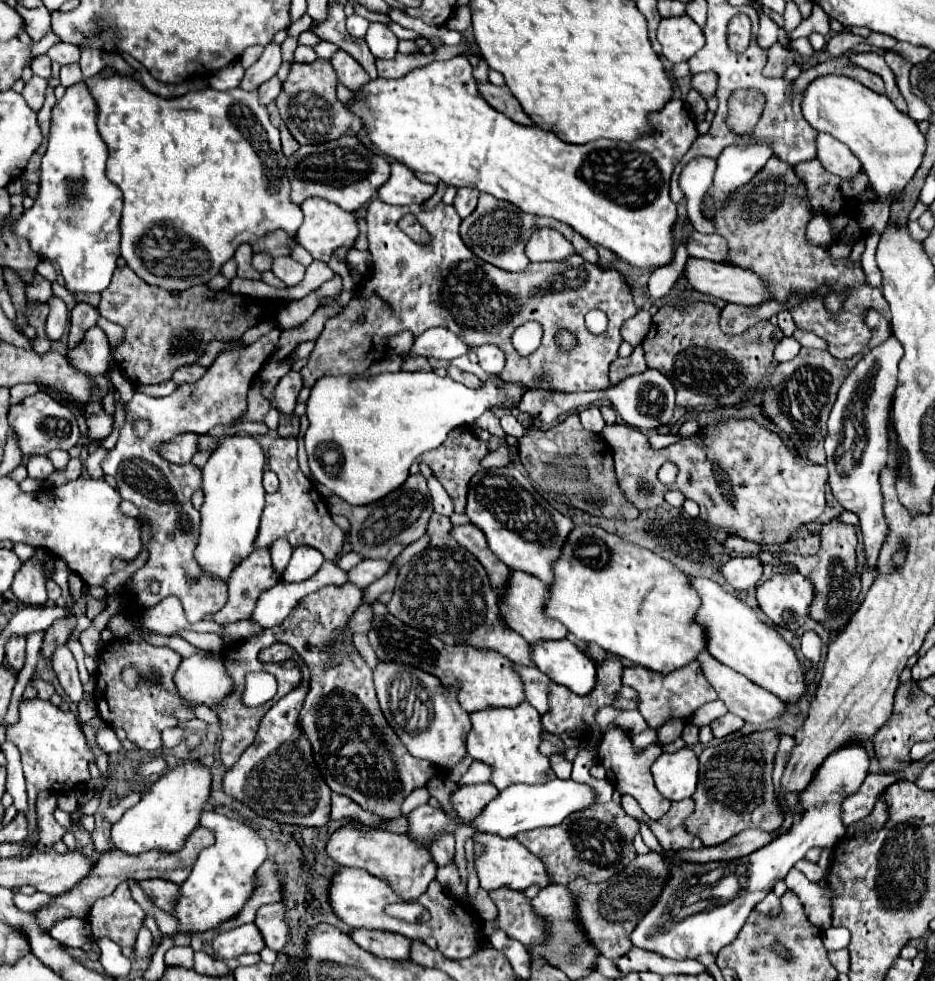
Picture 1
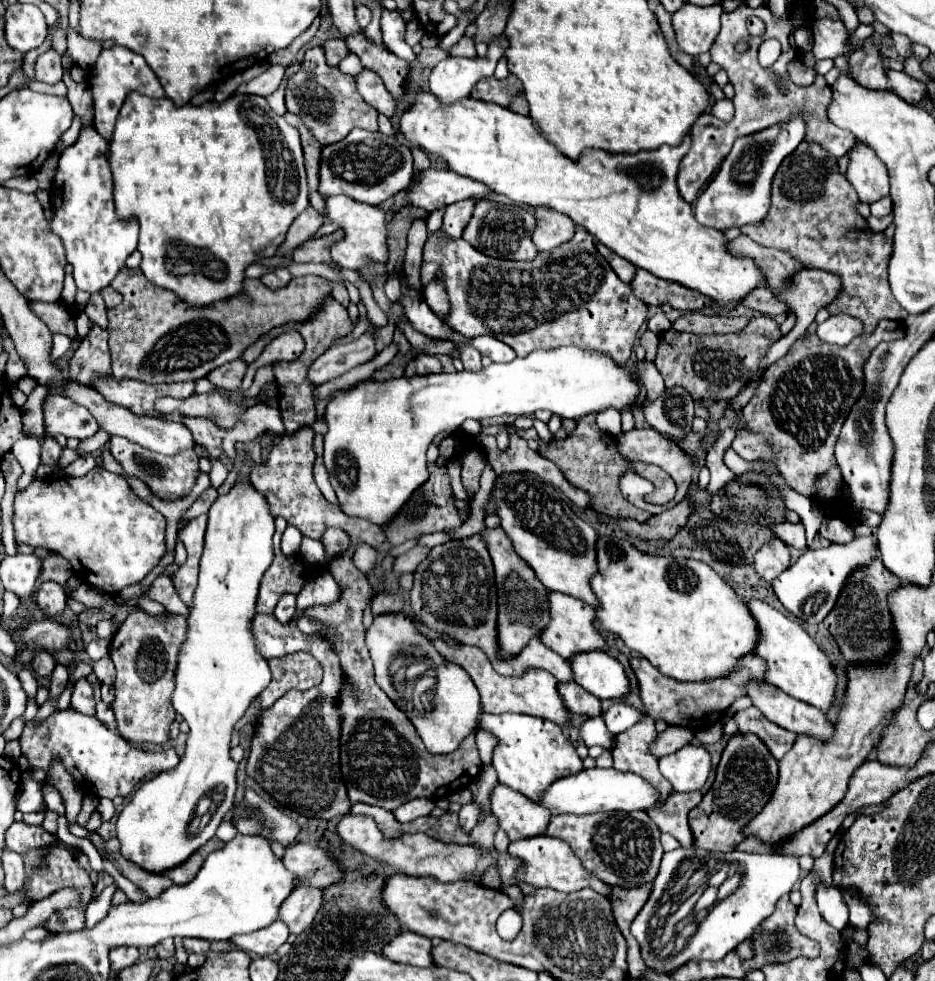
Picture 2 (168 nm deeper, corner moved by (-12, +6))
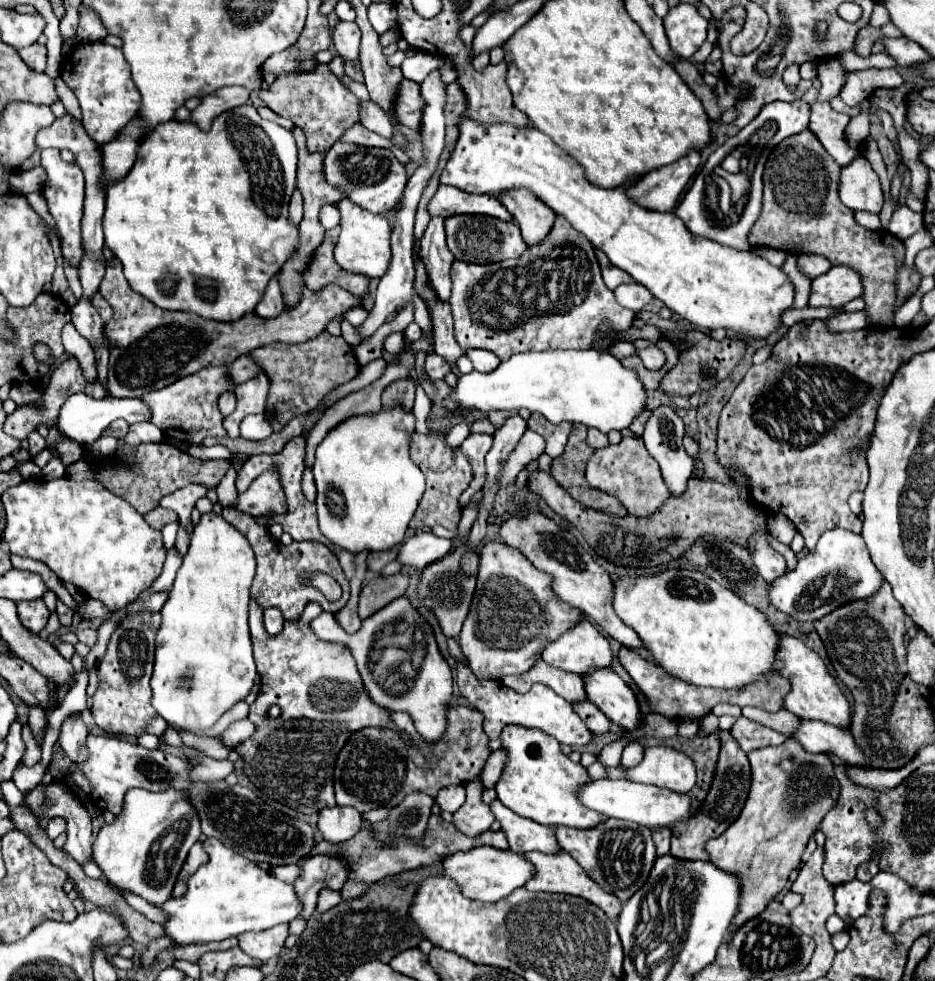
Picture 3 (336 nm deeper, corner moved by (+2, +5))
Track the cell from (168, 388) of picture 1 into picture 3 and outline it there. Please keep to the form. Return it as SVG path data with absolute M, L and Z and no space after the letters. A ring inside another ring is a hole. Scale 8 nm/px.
M225 391L225 393L219 395L219 411L221 411L225 417L233 413L235 403L237 403L237 401L235 401L235 395L233 395L231 391Z

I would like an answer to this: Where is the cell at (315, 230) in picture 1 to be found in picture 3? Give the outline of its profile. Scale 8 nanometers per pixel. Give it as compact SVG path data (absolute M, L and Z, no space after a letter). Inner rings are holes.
M349 199L335 203L341 213L341 235L335 245L335 261L349 273L361 273L369 279L379 279L389 265L389 221L381 215L373 215Z

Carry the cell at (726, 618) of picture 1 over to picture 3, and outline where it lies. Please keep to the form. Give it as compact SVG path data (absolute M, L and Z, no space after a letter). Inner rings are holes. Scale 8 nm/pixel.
M777 633L777 653L775 653L773 667L781 677L789 679L791 683L791 691L783 699L783 707L787 711L791 711L801 719L817 719L837 727L849 725L847 699L843 697L835 679L829 675L823 659L815 651L811 651L801 639L787 633Z

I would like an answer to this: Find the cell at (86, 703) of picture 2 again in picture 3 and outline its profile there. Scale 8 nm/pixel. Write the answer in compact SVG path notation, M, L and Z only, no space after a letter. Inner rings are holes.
M71 713L63 725L61 725L61 735L59 735L59 743L63 747L63 751L67 753L67 757L77 763L83 761L85 757L85 737L89 735L87 727L83 721L77 721L77 713Z

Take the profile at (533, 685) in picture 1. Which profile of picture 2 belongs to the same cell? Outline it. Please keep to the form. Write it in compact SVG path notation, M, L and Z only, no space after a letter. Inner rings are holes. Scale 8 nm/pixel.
M569 682L569 684L559 684L559 692L567 704L567 708L575 714L583 716L601 716L601 700L587 690L583 690L579 684Z

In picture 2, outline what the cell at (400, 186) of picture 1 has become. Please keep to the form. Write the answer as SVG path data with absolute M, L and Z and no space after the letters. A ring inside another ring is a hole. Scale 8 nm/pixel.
M425 170L419 184L409 188L407 198L411 204L421 206L425 212L435 212L459 200L491 200L491 190L485 184L467 180L451 170Z

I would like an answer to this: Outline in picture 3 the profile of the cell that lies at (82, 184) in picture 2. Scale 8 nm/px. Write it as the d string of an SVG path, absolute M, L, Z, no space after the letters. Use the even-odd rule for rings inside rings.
M45 149L41 153L41 165L47 171L47 181L43 185L43 195L47 199L49 213L55 219L59 237L61 237L61 251L65 261L79 269L81 261L85 257L85 247L83 247L83 237L81 237L81 219L83 219L83 199L85 199L85 179L81 169L75 163L67 163L61 159L57 149Z

